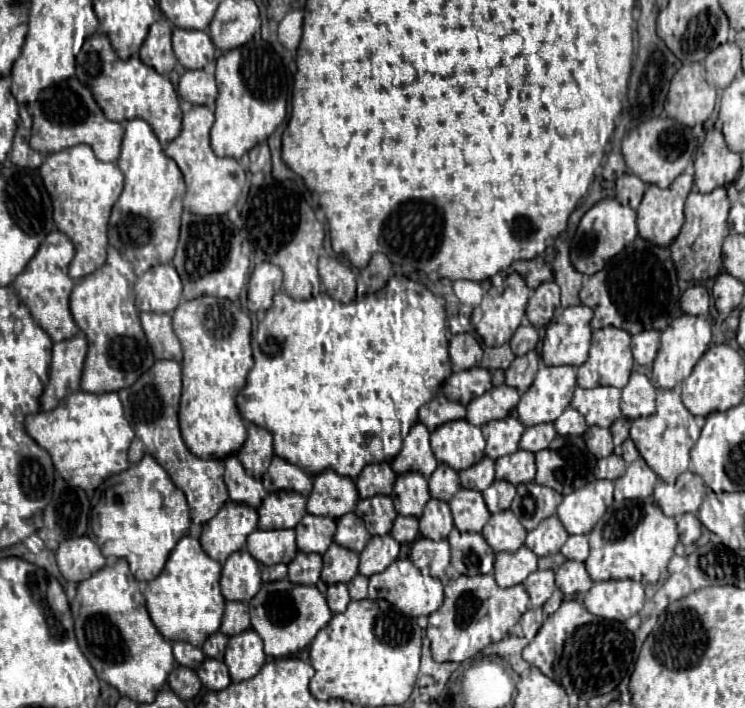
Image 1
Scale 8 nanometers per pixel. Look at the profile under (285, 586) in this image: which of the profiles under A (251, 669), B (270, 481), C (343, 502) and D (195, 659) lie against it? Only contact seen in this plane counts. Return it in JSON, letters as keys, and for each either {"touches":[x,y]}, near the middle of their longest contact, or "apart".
{"A":{"touches":[261,640]},"B":"apart","C":"apart","D":"apart"}

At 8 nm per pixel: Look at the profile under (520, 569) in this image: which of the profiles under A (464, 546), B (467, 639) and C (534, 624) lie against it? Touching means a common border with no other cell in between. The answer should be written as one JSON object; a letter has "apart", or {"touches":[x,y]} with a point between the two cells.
{"A":{"touches":[493,563]},"B":{"touches":[502,586]},"C":"apart"}

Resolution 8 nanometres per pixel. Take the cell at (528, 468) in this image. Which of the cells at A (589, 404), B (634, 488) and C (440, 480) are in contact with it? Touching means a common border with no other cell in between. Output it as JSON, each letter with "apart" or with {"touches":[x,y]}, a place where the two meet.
{"A":"apart","B":"apart","C":"apart"}

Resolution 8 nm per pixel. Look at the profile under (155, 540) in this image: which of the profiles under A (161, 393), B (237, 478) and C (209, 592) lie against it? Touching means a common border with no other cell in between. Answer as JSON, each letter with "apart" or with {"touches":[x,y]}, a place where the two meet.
{"A":{"touches":[170,479]},"B":"apart","C":{"touches":[166,560]}}

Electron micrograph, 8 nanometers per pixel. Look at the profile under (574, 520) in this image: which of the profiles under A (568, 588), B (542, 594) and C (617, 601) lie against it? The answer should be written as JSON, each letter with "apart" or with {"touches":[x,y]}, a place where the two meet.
{"A":"apart","B":"apart","C":"apart"}

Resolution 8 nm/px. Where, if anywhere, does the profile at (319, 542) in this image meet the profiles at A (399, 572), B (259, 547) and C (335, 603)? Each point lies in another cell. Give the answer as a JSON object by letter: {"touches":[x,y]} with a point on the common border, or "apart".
{"A":"apart","B":{"touches":[295,539]},"C":"apart"}

